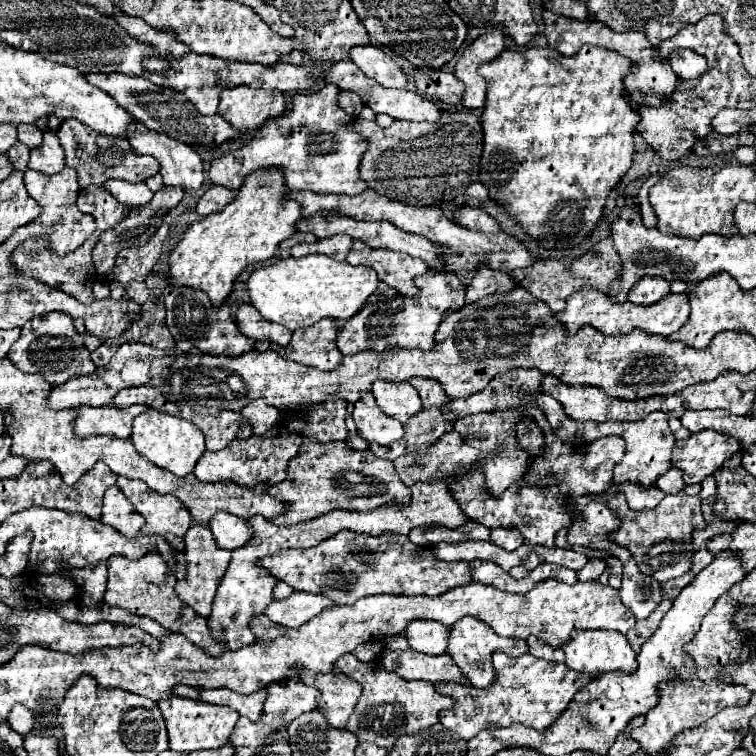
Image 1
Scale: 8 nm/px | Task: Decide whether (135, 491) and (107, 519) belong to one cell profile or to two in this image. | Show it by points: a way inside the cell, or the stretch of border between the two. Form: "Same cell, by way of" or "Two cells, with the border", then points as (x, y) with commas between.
Two cells, with the border (116, 484), (132, 502), (138, 513), (144, 517), (145, 523), (141, 528), (141, 532)

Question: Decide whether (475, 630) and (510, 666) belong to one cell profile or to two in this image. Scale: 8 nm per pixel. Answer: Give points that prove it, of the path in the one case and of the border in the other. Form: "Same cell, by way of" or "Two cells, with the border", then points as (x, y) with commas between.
Two cells, with the border (490, 685), (495, 679), (495, 669), (492, 665), (492, 655), (495, 652), (502, 652), (511, 657), (520, 657), (520, 655), (525, 655), (527, 652)

